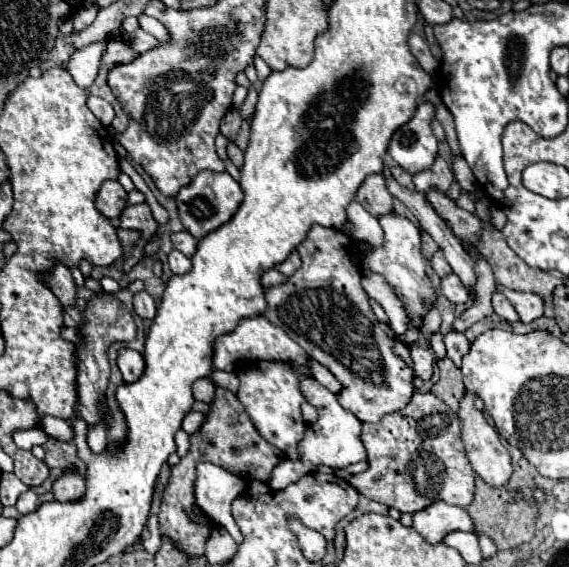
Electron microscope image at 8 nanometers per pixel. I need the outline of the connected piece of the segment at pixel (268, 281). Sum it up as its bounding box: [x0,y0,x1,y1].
[261,269,287,289]

